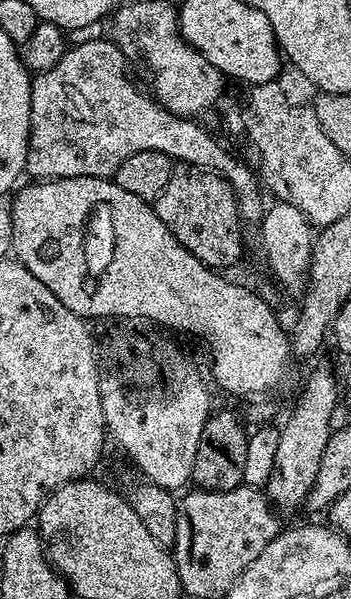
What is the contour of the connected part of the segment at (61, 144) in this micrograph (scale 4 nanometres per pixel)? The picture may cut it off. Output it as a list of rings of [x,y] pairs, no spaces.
[[[86,39],[75,47],[73,44],[62,54],[60,61],[52,65],[52,69],[39,71],[33,76],[30,85],[30,144],[26,154],[25,174],[30,175],[29,178],[34,181],[72,177],[105,179],[113,176],[116,168],[128,161],[132,153],[159,151],[175,161],[181,161],[185,166],[205,167],[208,171],[223,175],[238,198],[238,213],[243,224],[257,224],[265,215],[268,203],[262,200],[264,191],[255,168],[233,159],[218,144],[217,137],[208,128],[198,124],[201,122],[197,118],[177,115],[164,109],[141,86],[138,88],[126,72],[128,60],[125,53],[117,43],[106,39]]]

